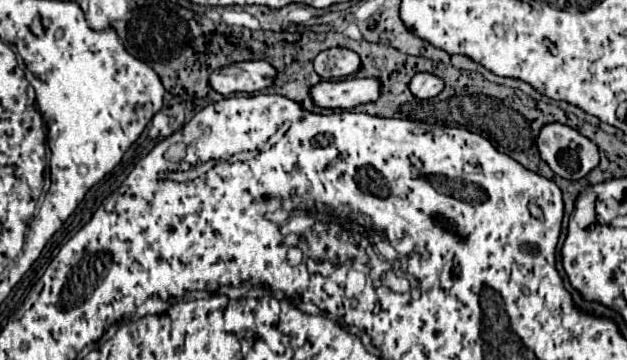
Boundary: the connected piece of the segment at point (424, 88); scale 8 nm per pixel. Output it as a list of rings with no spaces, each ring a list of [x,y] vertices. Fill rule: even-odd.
[[[417,72],[409,82],[409,90],[415,98],[433,98],[443,90],[443,80],[431,72]]]

